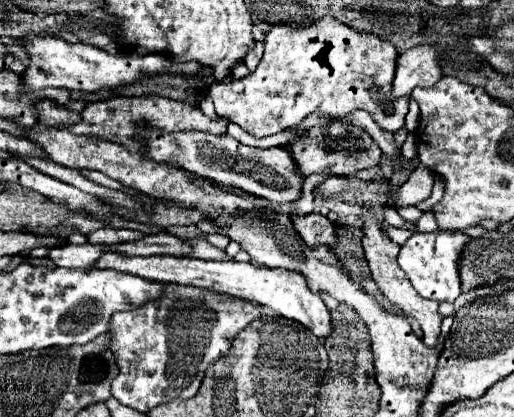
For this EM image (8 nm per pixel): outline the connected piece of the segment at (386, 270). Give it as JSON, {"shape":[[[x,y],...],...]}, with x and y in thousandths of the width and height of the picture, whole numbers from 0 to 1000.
{"shape":[[[704,499],[708,518],[708,571],[704,571],[704,585],[708,585],[708,609],[712,609],[712,624],[716,624],[716,638],[720,638],[720,652],[724,652],[724,667],[728,676],[735,681],[735,691],[743,695],[743,705],[774,739],[782,743],[790,758],[802,758],[805,767],[813,767],[813,777],[821,782],[825,791],[825,820],[833,830],[848,830],[852,825],[852,801],[856,801],[856,777],[860,777],[860,763],[852,753],[852,729],[844,729],[840,719],[829,719],[821,710],[813,710],[813,700],[805,695],[805,686],[798,681],[798,671],[790,671],[790,657],[782,652],[782,643],[774,643],[774,628],[770,628],[770,614],[774,614],[774,585],[767,585],[751,561],[747,552],[735,542],[735,528],[728,523],[724,504],[716,499]]]}

